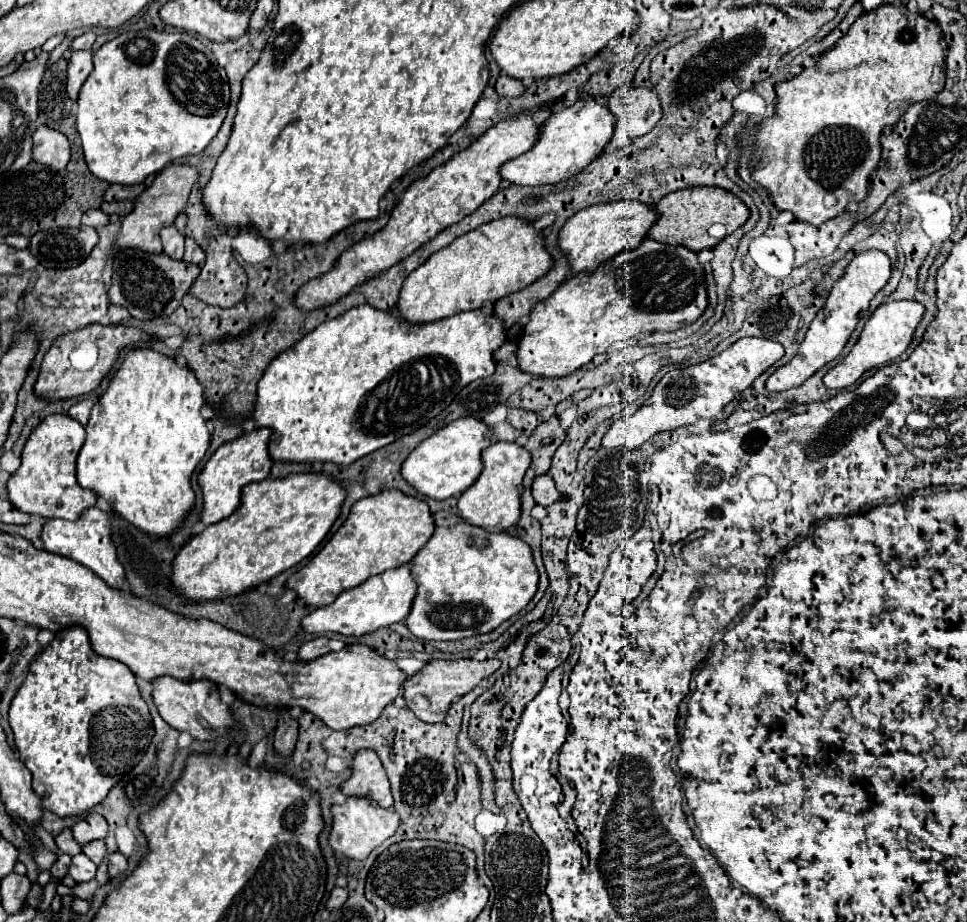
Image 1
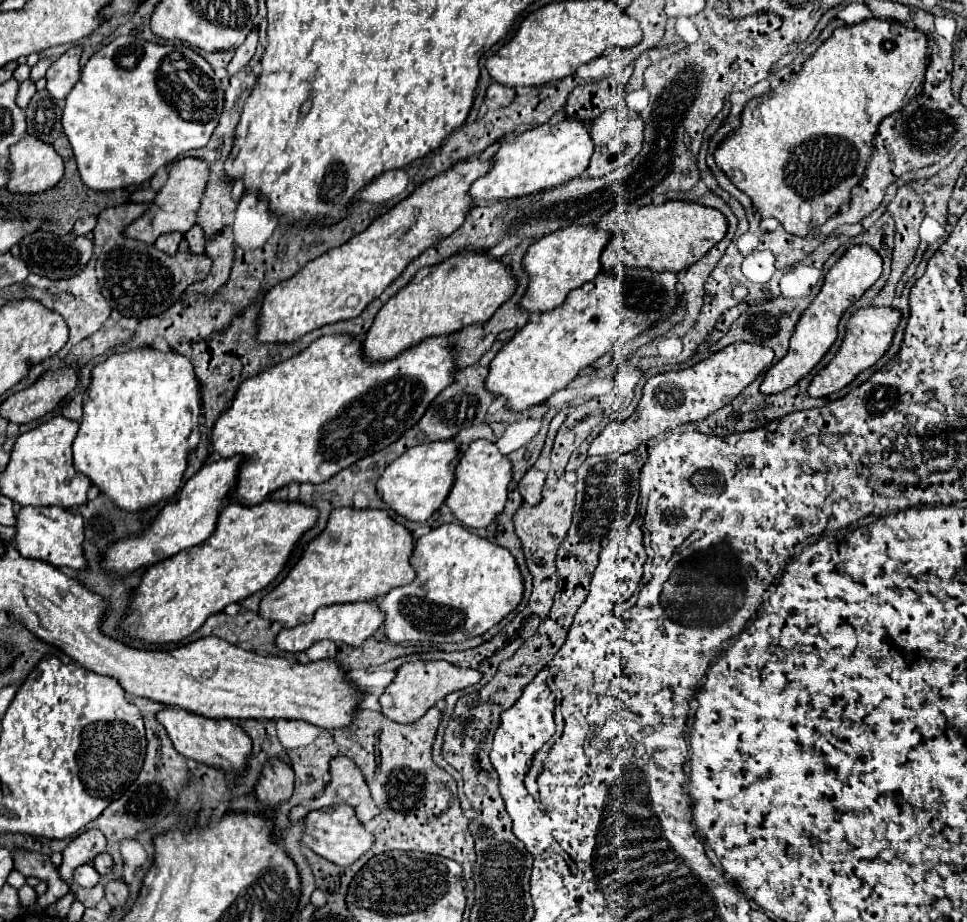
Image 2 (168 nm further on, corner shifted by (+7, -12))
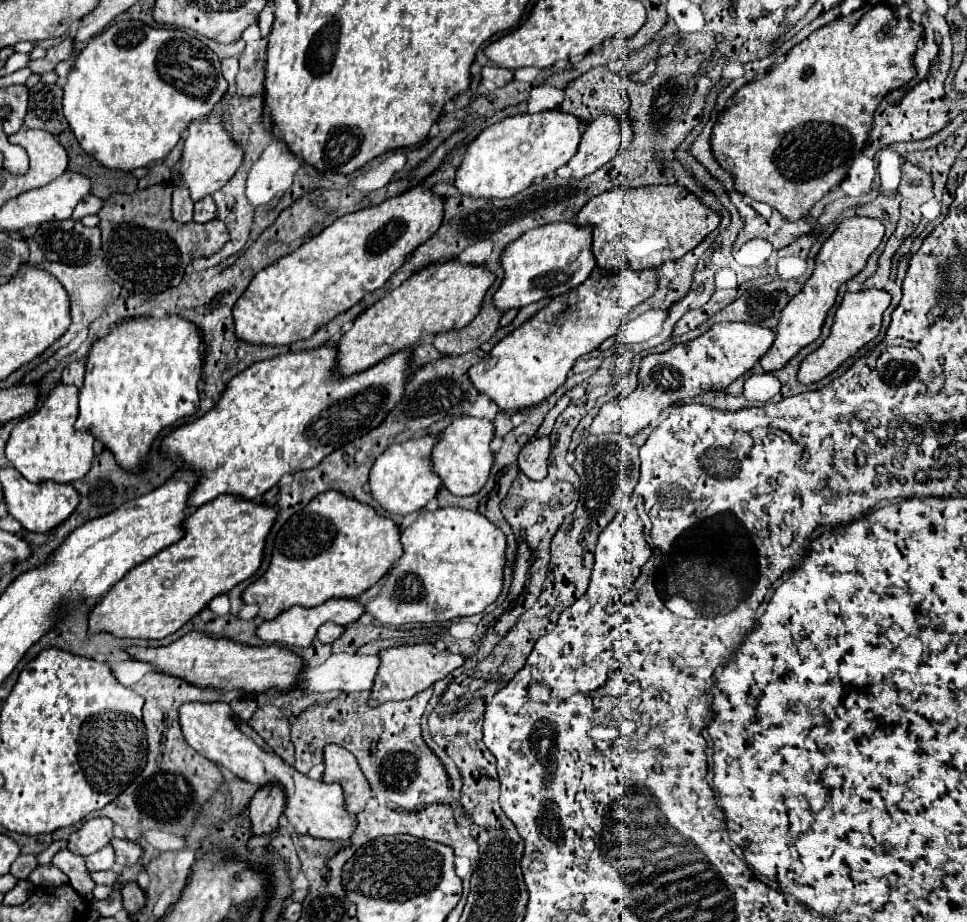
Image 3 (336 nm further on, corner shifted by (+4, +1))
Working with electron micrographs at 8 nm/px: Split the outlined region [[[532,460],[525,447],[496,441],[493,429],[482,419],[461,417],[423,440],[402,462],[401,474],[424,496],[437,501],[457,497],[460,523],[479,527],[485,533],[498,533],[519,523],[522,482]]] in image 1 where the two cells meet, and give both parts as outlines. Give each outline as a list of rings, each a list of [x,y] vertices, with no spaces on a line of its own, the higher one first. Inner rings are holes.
[[[461,417],[435,431],[407,456],[402,462],[402,478],[420,494],[437,501],[457,497],[477,481],[484,468],[482,452],[495,441],[495,433],[485,421]]]
[[[495,441],[482,452],[483,471],[473,485],[457,496],[460,523],[483,529],[485,533],[506,532],[519,523],[522,513],[521,487],[532,464],[531,453],[515,442]]]

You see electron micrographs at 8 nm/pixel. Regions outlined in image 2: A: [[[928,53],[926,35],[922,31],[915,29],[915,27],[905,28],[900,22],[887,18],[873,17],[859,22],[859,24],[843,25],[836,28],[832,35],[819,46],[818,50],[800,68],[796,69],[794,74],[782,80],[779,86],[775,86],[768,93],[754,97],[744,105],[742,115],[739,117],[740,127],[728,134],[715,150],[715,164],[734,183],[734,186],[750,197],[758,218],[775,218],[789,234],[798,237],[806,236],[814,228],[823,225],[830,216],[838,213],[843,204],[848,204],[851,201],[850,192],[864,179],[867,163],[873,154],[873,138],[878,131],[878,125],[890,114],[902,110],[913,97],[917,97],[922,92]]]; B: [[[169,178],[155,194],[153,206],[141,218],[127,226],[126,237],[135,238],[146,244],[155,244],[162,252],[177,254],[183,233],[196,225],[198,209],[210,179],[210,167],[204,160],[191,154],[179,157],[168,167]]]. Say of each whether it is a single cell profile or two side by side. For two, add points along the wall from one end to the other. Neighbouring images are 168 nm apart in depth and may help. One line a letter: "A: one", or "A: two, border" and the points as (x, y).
A: one
B: two, border (182, 233), (177, 230), (164, 232), (154, 241), (155, 243)

